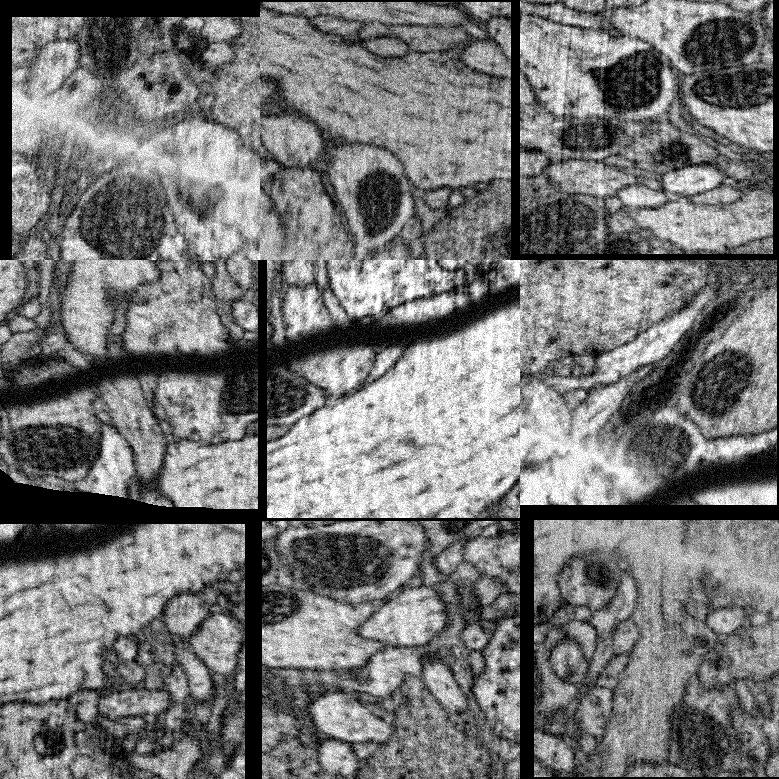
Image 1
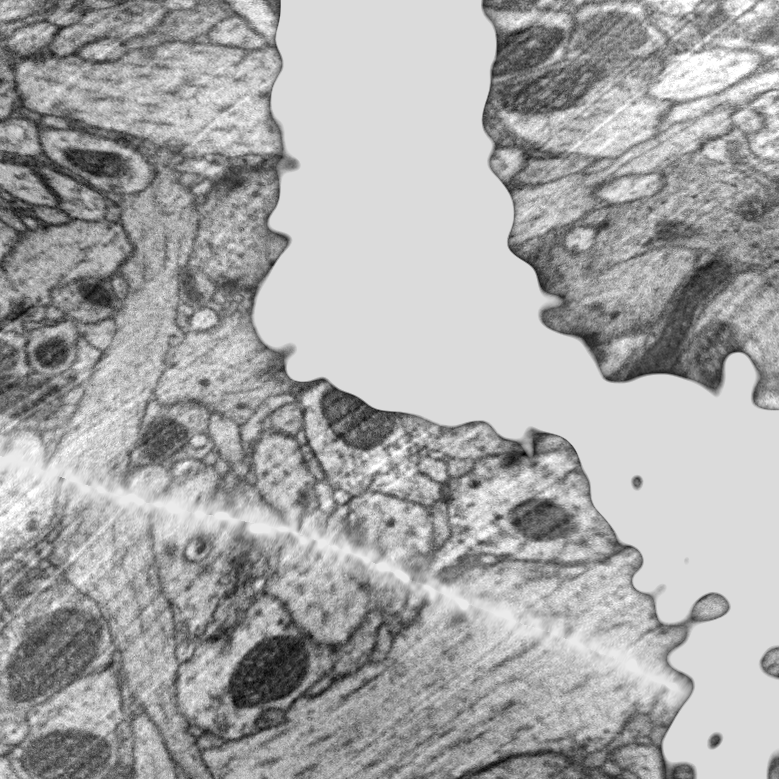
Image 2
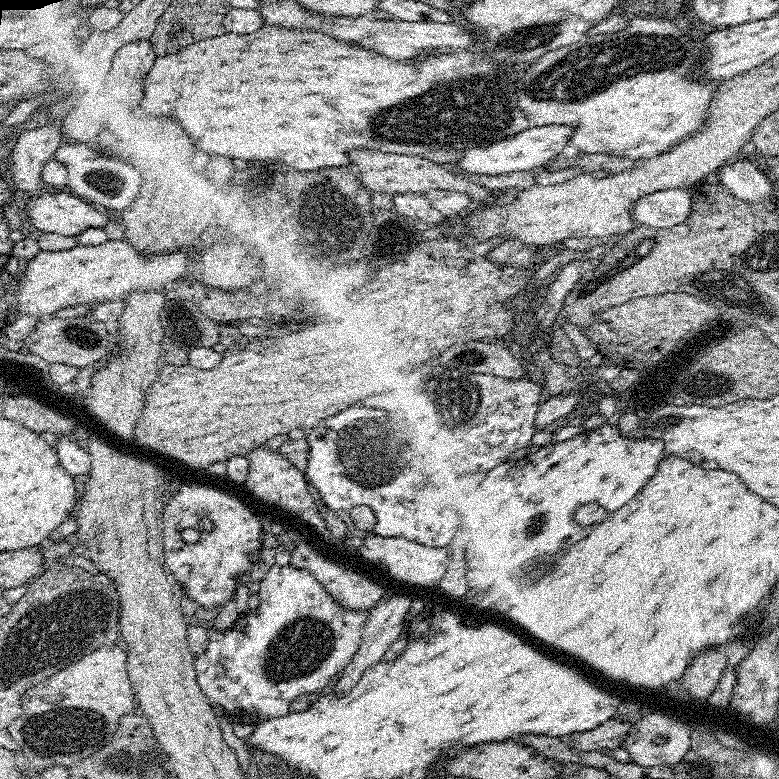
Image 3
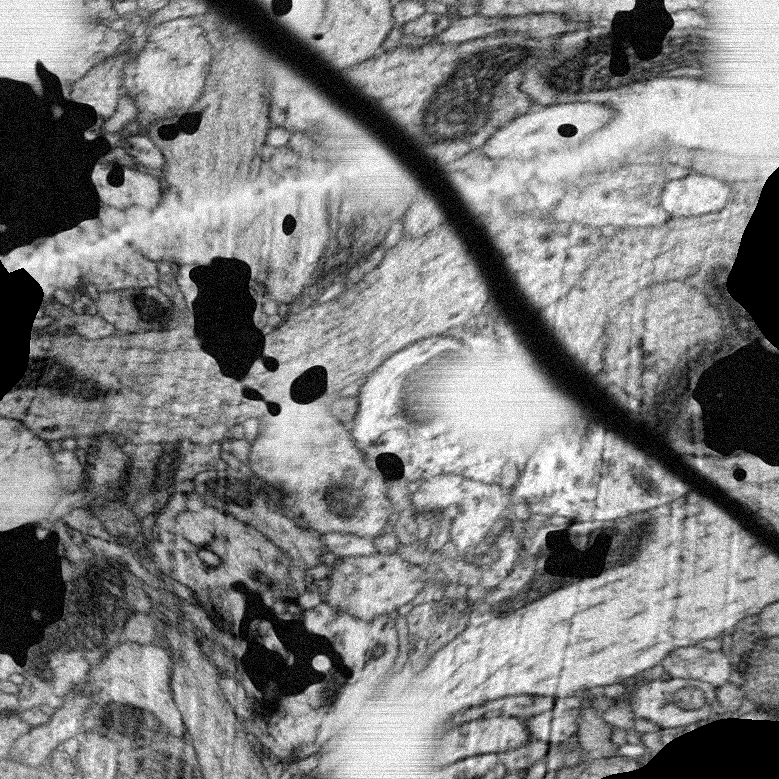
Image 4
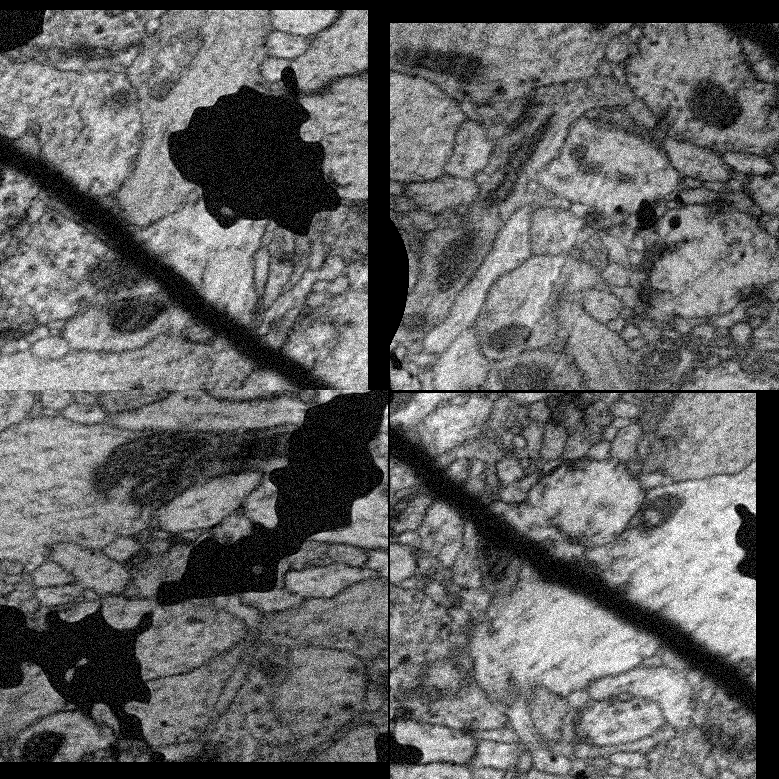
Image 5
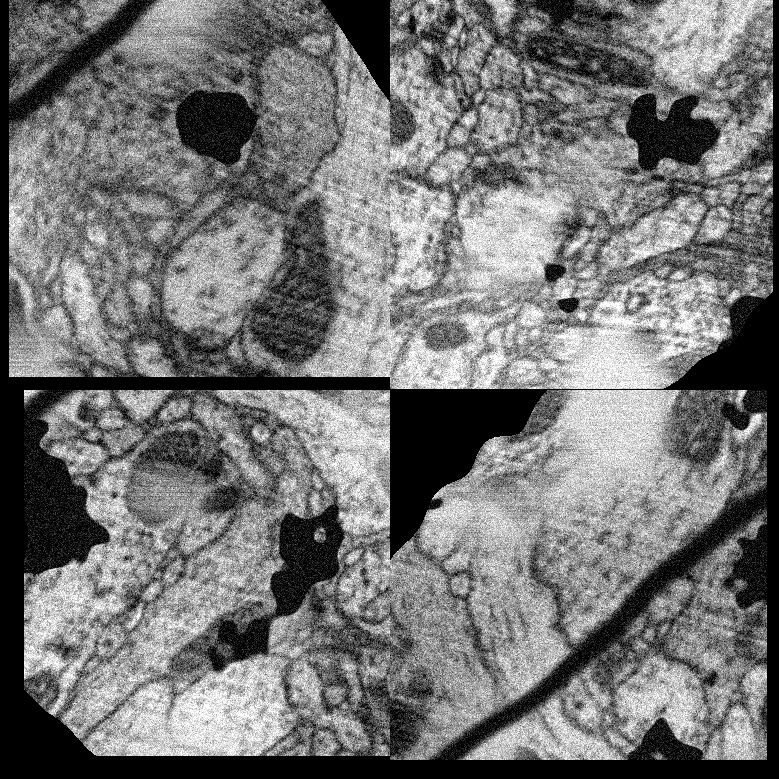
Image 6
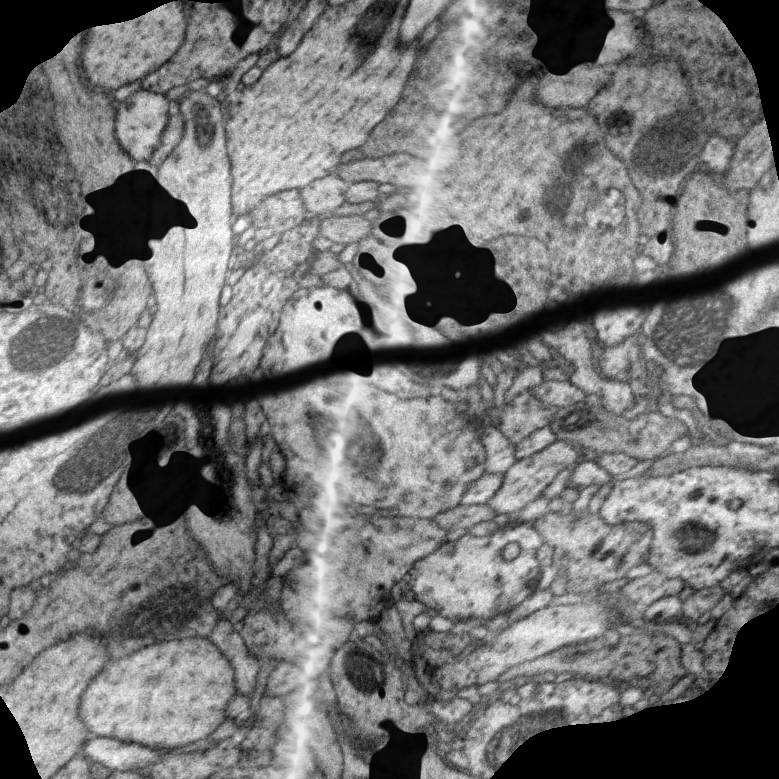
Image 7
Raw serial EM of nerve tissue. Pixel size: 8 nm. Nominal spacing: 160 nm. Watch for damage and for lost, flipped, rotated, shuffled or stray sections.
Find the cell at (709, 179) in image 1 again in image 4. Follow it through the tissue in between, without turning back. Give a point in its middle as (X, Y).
(544, 130)

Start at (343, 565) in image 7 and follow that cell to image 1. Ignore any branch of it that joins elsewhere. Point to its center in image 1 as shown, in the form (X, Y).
(184, 319)

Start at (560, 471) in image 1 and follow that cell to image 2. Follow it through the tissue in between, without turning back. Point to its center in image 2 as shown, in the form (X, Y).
(552, 506)

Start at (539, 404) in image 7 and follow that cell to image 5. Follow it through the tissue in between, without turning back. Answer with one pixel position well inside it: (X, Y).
(407, 515)

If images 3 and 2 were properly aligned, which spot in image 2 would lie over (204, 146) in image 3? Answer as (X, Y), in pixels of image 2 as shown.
(214, 142)

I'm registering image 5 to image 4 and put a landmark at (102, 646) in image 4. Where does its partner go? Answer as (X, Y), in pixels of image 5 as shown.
(464, 282)

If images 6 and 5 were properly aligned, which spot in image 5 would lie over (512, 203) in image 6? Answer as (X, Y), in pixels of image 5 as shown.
(744, 237)

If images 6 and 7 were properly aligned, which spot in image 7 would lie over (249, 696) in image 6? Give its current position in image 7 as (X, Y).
(163, 694)

